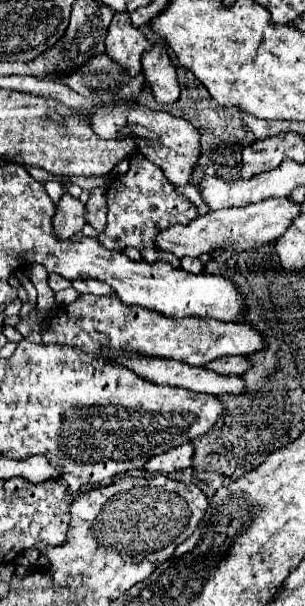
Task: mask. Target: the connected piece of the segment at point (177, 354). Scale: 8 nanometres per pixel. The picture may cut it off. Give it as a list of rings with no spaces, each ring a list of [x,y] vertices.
[[[80,294],[70,306],[56,312],[50,324],[52,328],[42,332],[44,344],[68,344],[90,354],[100,354],[102,348],[136,350],[146,356],[174,358],[192,366],[204,366],[222,356],[250,356],[266,348],[264,336],[250,324],[214,318],[166,318],[154,310],[126,306],[118,296]]]

